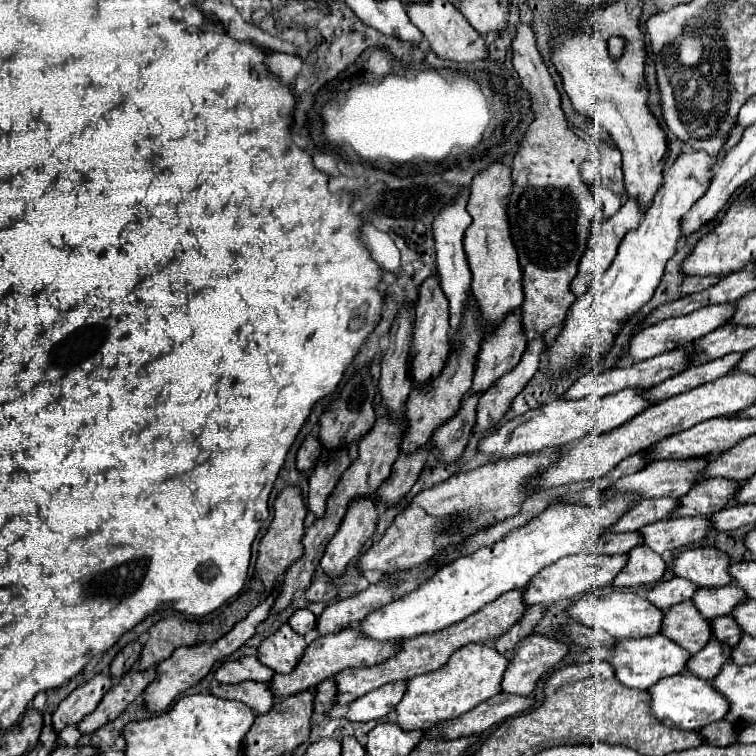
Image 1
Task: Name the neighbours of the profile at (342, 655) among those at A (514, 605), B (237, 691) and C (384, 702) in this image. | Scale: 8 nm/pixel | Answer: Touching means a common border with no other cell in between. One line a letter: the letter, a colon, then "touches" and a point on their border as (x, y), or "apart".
A: touches (368, 665)
B: touches (272, 690)
C: apart

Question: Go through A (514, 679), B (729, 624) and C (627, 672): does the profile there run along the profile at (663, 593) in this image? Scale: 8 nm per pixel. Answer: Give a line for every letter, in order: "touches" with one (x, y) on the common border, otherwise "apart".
A: apart
B: apart
C: apart

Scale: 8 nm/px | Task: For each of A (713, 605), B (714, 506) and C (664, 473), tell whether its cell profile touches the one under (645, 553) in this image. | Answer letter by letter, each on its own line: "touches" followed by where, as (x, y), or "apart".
A: apart
B: apart
C: apart

